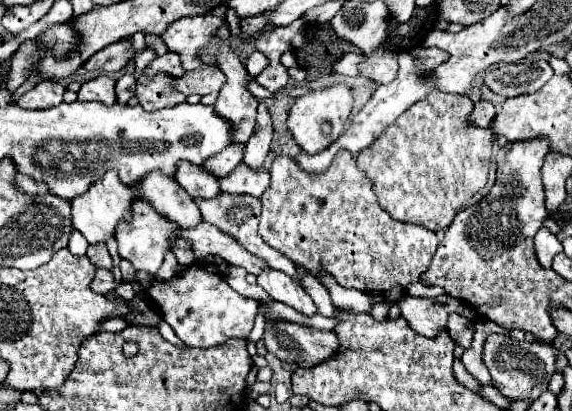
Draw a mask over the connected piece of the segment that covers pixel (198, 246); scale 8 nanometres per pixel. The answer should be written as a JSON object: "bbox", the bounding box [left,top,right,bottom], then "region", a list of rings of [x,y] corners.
{"bbox":[177,222,267,274],"region":[[[203,222],[193,228],[181,228],[177,226],[177,236],[191,242],[191,248],[195,252],[197,260],[205,260],[207,256],[219,256],[231,266],[243,266],[251,274],[259,274],[267,264],[263,260],[251,256],[243,246],[239,246],[231,236],[225,232],[219,232],[219,228]]]}

